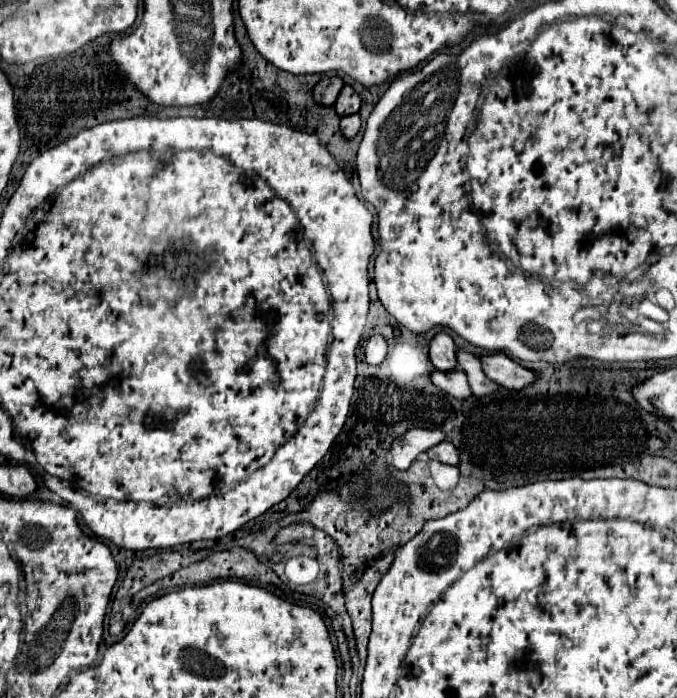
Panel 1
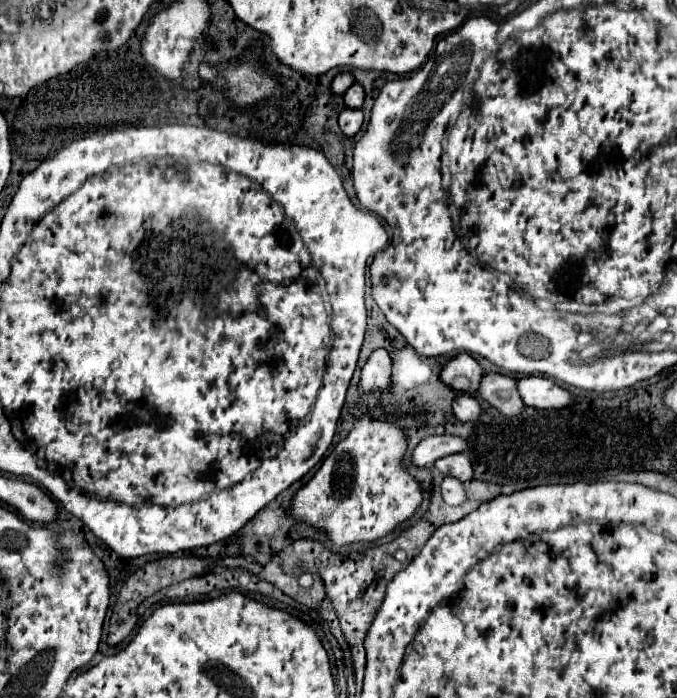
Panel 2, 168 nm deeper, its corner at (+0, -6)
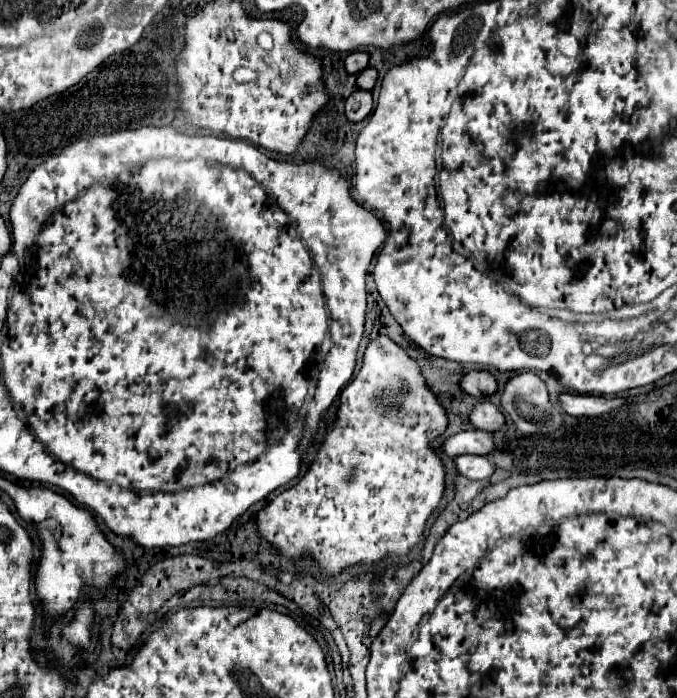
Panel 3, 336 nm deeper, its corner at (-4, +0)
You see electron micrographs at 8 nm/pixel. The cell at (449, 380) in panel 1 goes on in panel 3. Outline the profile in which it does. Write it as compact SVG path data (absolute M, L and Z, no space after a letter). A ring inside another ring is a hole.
M483 400L483 402L477 402L471 412L469 412L469 420L475 428L479 430L487 430L487 432L495 432L503 426L505 418L503 414L489 402L489 400Z

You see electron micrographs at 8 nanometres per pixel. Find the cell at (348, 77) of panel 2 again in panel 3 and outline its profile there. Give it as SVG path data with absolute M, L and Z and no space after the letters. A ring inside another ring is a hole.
M353 52L345 58L345 70L347 74L359 74L367 68L367 62L369 62L369 56L365 52Z

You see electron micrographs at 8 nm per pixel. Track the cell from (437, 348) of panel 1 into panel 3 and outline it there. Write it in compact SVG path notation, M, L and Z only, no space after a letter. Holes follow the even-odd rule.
M471 370L467 372L461 382L459 382L461 390L479 398L479 396L489 396L497 390L497 382L495 382L495 376L487 370Z

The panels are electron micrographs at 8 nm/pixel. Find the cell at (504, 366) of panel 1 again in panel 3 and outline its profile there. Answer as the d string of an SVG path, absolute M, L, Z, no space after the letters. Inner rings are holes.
M563 392L559 394L561 408L571 416L599 416L605 412L611 412L613 408L619 408L625 400L623 398L603 398L593 394L571 394Z

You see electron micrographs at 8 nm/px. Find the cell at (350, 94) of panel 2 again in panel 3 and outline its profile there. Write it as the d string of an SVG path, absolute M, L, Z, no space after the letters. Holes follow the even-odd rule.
M365 68L359 76L357 76L357 88L359 90L373 90L377 80L377 70L375 68Z

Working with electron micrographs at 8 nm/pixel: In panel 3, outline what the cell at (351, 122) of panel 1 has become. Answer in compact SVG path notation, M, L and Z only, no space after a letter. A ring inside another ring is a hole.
M355 90L347 102L345 102L345 116L351 120L351 122L361 122L363 118L369 116L373 108L373 98L371 98L371 92L365 92L365 90Z

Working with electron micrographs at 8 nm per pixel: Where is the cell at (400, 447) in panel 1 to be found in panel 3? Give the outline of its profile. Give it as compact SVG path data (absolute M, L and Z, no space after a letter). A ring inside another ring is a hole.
M465 430L447 438L441 444L443 452L451 458L461 454L489 454L493 450L493 436L483 430Z

